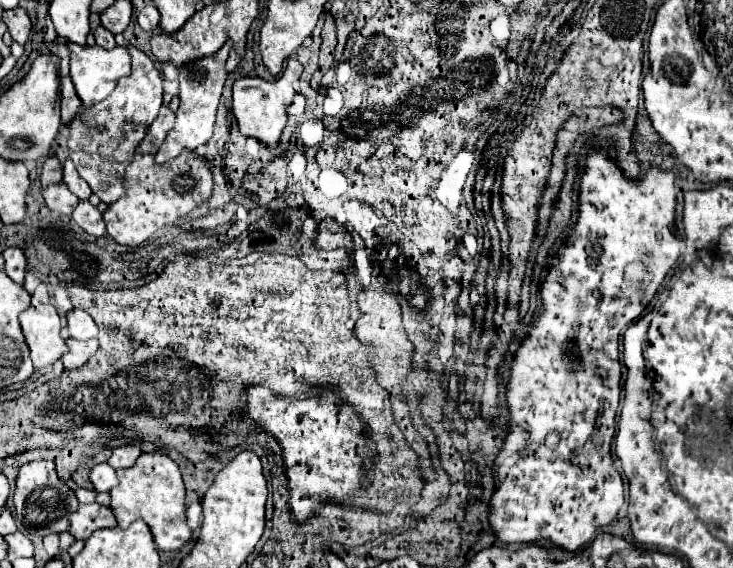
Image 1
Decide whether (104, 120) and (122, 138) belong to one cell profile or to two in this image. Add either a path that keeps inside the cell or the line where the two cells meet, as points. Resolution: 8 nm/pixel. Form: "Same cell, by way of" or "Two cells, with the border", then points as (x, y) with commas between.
Same cell, by way of (113, 128)

